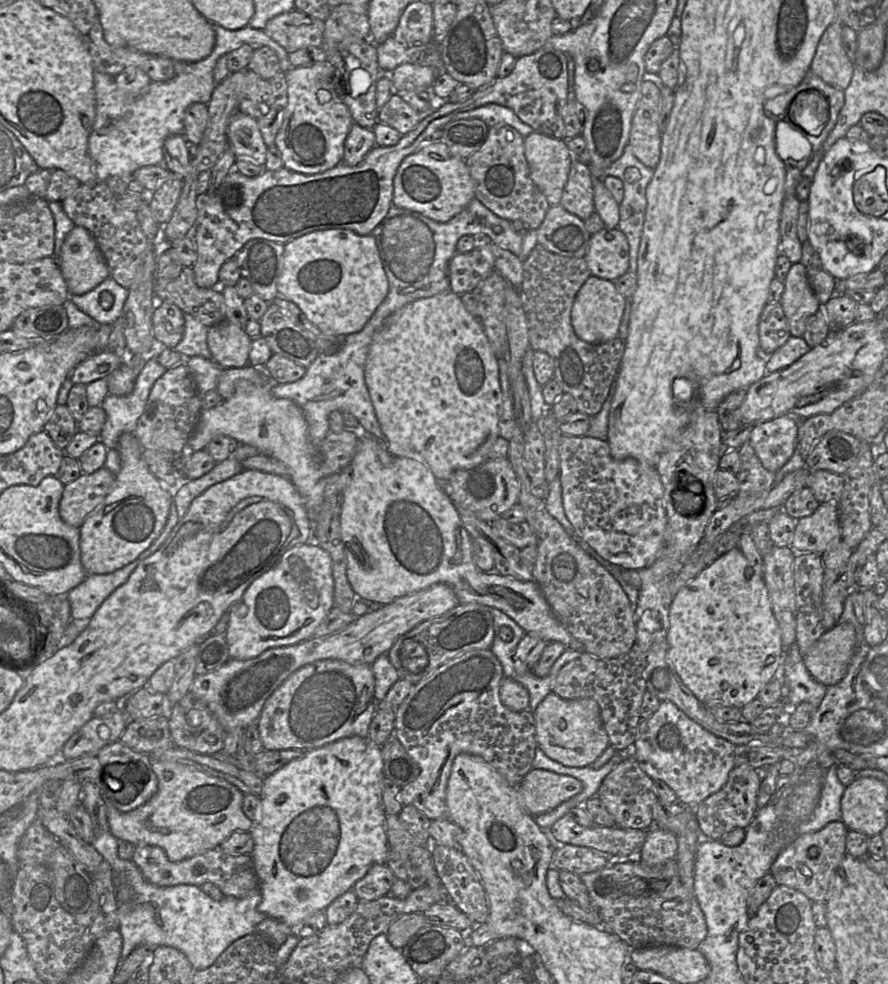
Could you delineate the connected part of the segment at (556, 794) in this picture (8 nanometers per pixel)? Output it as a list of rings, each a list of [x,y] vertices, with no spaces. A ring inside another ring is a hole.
[[[532,768],[517,786],[517,792],[524,810],[535,817],[575,796],[582,787],[573,776]]]

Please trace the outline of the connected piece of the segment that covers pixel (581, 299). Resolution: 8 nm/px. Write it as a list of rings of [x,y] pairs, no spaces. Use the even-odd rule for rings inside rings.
[[[591,275],[577,292],[571,308],[571,324],[577,337],[591,344],[601,344],[616,338],[625,301],[626,298],[617,291],[612,281]]]

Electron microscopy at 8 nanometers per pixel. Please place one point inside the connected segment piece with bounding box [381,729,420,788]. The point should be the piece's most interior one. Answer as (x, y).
(398, 767)

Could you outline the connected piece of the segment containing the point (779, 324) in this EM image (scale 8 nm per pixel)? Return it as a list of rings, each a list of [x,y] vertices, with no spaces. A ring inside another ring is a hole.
[[[780,302],[767,303],[758,324],[760,347],[768,356],[791,336],[787,318]]]

